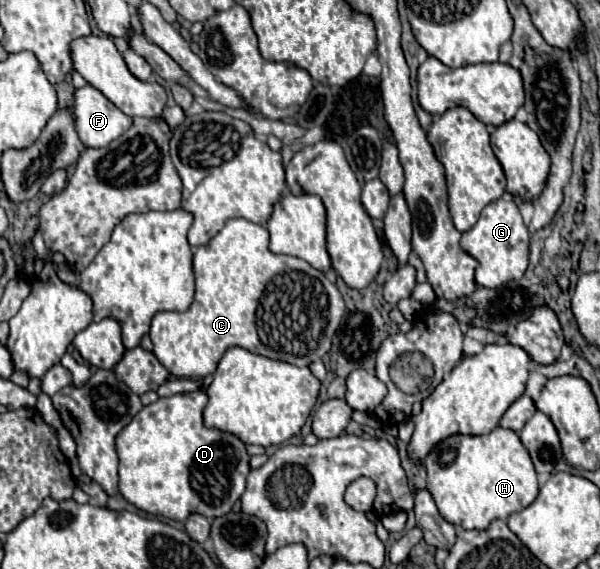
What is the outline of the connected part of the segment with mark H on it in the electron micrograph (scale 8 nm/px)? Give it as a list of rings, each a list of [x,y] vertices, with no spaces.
[[[497,426],[489,434],[453,434],[439,442],[423,460],[429,492],[441,516],[461,528],[485,530],[491,520],[507,520],[537,498],[537,474],[517,432]]]

